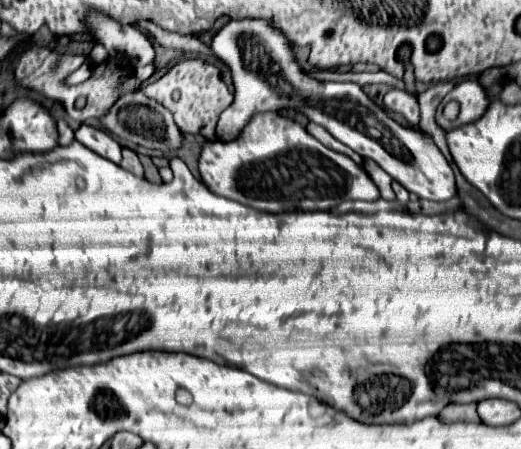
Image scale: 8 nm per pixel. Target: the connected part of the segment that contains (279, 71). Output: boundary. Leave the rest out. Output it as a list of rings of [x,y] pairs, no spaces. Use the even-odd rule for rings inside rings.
[[[230,19],[210,41],[210,49],[216,57],[220,57],[232,71],[234,79],[234,103],[220,115],[216,133],[220,141],[232,141],[240,137],[240,131],[248,125],[248,119],[252,119],[254,113],[264,113],[264,111],[280,111],[280,109],[296,109],[302,115],[308,117],[308,121],[322,125],[334,139],[340,143],[348,145],[352,151],[356,151],[362,159],[372,159],[378,163],[394,181],[398,181],[404,189],[410,193],[418,195],[420,199],[428,201],[448,201],[456,195],[456,185],[454,185],[454,173],[440,153],[440,149],[434,145],[432,137],[426,133],[418,133],[410,127],[398,125],[394,119],[386,115],[382,107],[378,107],[356,83],[322,83],[310,75],[306,75],[292,51],[290,39],[274,27],[266,19],[242,19],[234,21]]]

